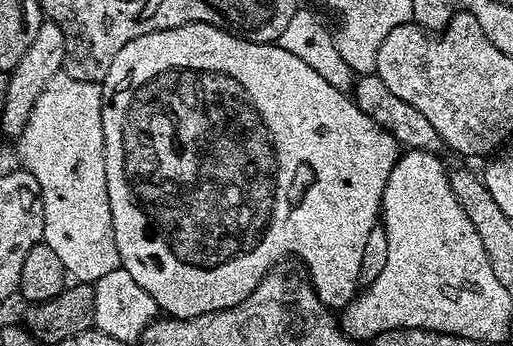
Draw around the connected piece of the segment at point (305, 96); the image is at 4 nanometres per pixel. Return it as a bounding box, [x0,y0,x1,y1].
[101,24,399,320]

